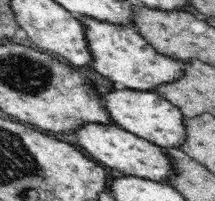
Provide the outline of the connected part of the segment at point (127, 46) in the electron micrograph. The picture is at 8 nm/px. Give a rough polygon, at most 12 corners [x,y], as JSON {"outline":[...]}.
{"outline":[[89,16],[93,68],[116,87],[155,92],[185,62],[135,29]]}

